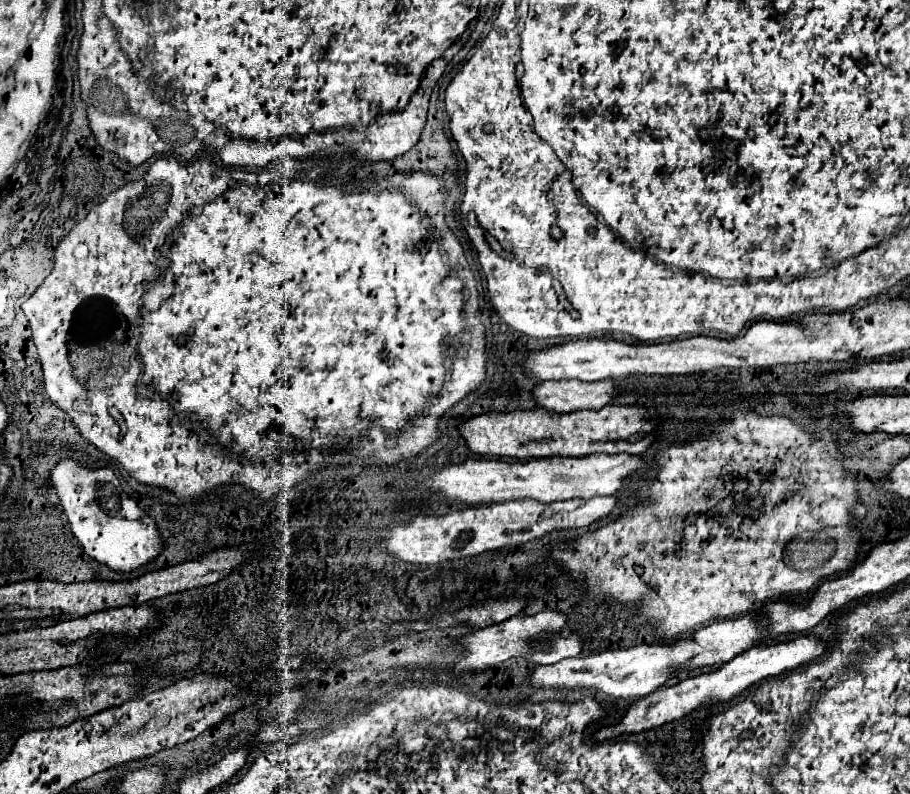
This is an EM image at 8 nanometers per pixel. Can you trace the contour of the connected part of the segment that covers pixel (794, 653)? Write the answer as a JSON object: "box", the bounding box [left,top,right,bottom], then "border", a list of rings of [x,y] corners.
{"box":[595,636,825,740],"border":[[[801,636],[797,640],[791,640],[791,642],[783,642],[783,644],[775,644],[775,646],[759,646],[759,648],[751,648],[739,656],[735,656],[735,660],[723,664],[717,672],[711,672],[711,674],[701,674],[697,678],[687,678],[671,688],[663,686],[659,690],[655,690],[653,694],[649,696],[643,696],[643,698],[637,698],[627,714],[621,718],[619,724],[615,726],[605,726],[601,730],[595,732],[595,740],[609,740],[613,736],[619,736],[619,734],[633,734],[633,732],[645,732],[645,730],[651,730],[651,728],[657,728],[665,722],[671,722],[671,720],[677,720],[685,714],[689,714],[691,710],[699,708],[701,704],[707,704],[707,702],[725,702],[725,700],[731,700],[733,696],[741,694],[743,690],[747,690],[749,686],[753,686],[755,682],[761,682],[765,678],[771,678],[771,676],[779,676],[783,672],[789,672],[789,670],[795,670],[799,666],[803,666],[805,662],[811,662],[819,656],[823,656],[825,652],[825,644],[823,640],[815,638],[815,636]]]}

